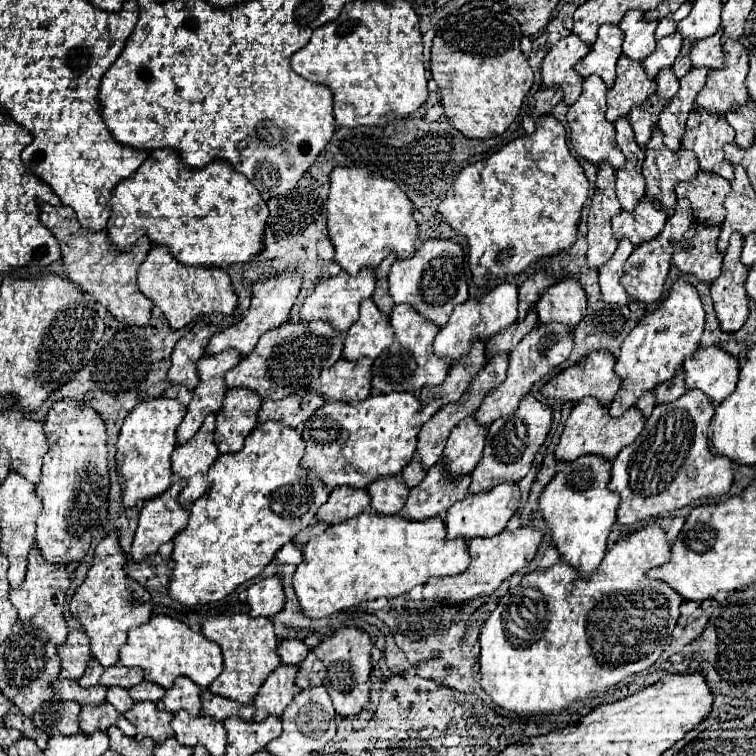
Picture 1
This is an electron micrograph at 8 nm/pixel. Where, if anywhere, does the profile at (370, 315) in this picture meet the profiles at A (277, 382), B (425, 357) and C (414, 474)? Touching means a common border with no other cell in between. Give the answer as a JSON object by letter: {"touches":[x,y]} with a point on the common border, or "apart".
{"A":{"touches":[343,345]},"B":{"touches":[393,337]},"C":"apart"}

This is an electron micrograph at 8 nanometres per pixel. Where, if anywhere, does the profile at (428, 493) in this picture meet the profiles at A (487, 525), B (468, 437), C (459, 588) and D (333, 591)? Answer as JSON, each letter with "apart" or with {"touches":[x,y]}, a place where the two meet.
{"A":{"touches":[455,502]},"B":{"touches":[450,471]},"C":"apart","D":{"touches":[421,519]}}

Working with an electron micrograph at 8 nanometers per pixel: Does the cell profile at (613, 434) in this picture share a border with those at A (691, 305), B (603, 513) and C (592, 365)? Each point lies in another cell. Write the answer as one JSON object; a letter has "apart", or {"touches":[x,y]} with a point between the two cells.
{"A":{"touches":[621,415]},"B":{"touches":[588,454]},"C":{"touches":[595,398]}}

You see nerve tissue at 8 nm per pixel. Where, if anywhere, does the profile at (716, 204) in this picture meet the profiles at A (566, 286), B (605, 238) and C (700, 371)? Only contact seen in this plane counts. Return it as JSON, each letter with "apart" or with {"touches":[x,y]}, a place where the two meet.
{"A":"apart","B":"apart","C":"apart"}

